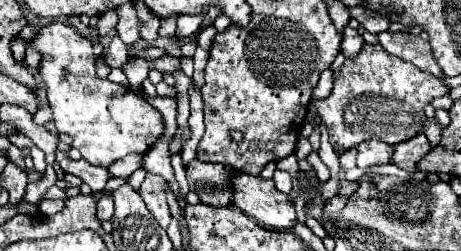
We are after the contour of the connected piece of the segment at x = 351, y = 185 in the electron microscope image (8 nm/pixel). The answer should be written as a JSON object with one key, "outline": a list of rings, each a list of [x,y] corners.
{"outline":[[[345,168],[339,170],[337,178],[339,178],[339,190],[337,190],[337,196],[349,198],[349,196],[353,196],[353,192],[359,188],[359,182],[349,182],[349,180],[345,178]]]}

